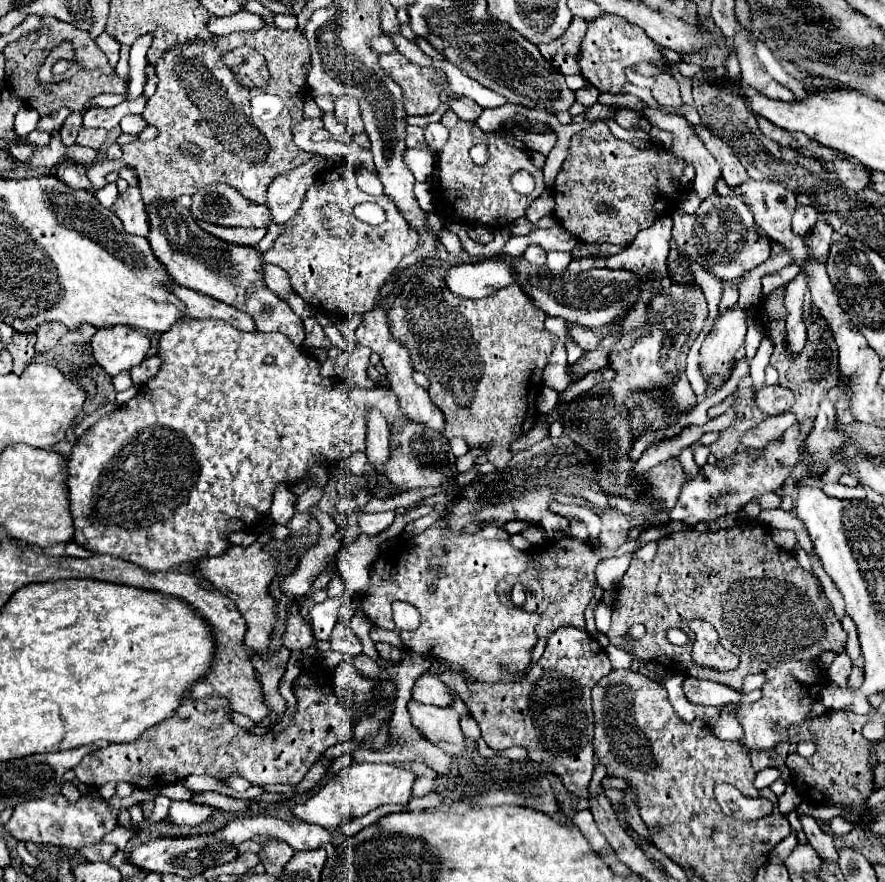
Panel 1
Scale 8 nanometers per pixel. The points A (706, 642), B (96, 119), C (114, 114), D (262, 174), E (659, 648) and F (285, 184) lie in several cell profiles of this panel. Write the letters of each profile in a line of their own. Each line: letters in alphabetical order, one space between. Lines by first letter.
A
B C
D
E
F

